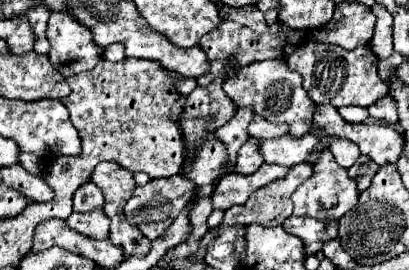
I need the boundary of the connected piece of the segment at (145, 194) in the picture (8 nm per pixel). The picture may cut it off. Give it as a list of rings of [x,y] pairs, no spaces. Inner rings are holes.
[[[180,174],[170,176],[170,178],[156,178],[156,180],[150,180],[146,186],[138,186],[134,190],[132,198],[126,202],[124,214],[126,214],[128,222],[134,224],[136,228],[140,228],[140,232],[148,240],[156,240],[170,228],[170,224],[176,220],[176,216],[188,206],[192,192],[194,192],[192,180],[184,180]]]

